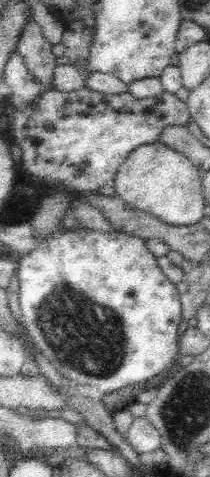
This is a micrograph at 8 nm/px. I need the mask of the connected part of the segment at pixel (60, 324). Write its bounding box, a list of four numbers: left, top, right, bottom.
[17,230,181,395]

